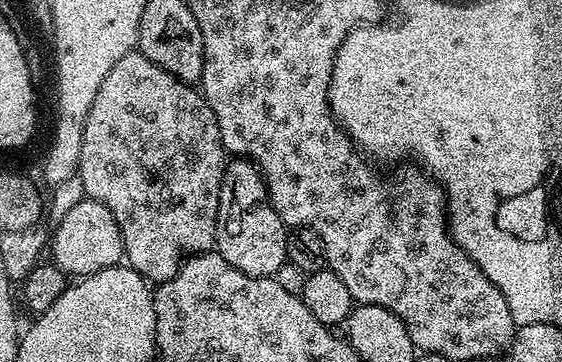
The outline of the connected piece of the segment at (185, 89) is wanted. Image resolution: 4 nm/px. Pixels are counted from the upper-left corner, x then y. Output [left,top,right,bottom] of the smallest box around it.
[77,50,225,285]

